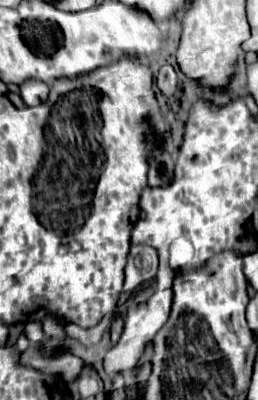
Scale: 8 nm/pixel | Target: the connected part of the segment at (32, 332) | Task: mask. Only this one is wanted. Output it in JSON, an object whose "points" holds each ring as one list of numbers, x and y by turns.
{"points":[[28,322,24,326,24,334,30,342,40,342,44,338,44,330,42,330,42,324,40,322]]}

